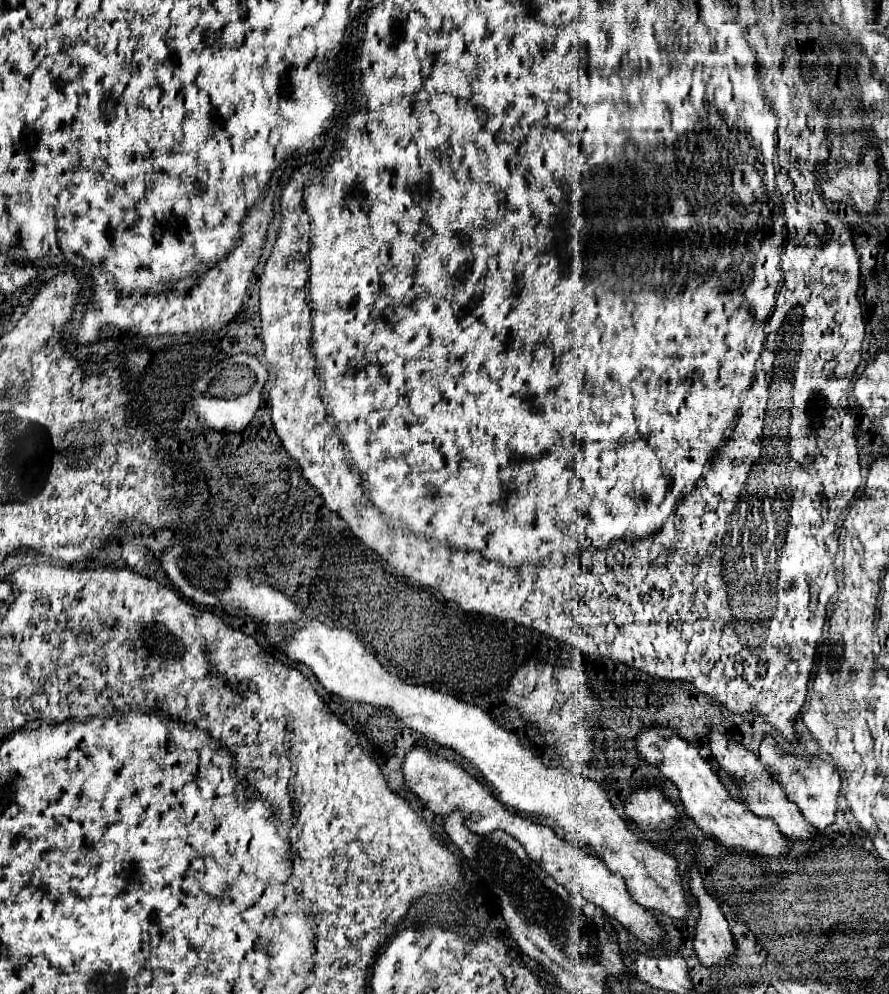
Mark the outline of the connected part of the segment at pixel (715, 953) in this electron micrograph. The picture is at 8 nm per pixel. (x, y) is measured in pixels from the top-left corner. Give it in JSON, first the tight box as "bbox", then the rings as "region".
{"bbox":[690,869,736,967],"region":[[[694,869],[690,871],[690,891],[692,895],[698,899],[698,905],[700,905],[700,919],[698,919],[698,925],[694,929],[694,949],[696,949],[696,955],[700,959],[700,963],[704,967],[718,967],[718,965],[724,965],[726,959],[732,959],[736,955],[736,943],[734,943],[734,937],[728,929],[728,921],[724,919],[718,903],[706,893],[704,889],[704,883],[702,883],[702,877],[700,873]]]}

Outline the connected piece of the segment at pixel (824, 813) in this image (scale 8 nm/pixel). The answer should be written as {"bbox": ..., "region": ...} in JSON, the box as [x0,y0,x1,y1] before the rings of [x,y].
{"bbox":[758,737,840,831],"region":[[[766,737],[762,741],[758,757],[760,757],[762,765],[774,775],[774,781],[780,781],[780,785],[786,787],[786,793],[790,795],[788,799],[798,805],[800,813],[804,815],[804,819],[810,825],[824,831],[828,825],[834,823],[836,801],[838,801],[838,795],[840,795],[840,775],[828,761],[824,761],[820,757],[802,759],[802,757],[788,755],[786,751],[782,751],[776,745],[776,741],[772,737]]]}

